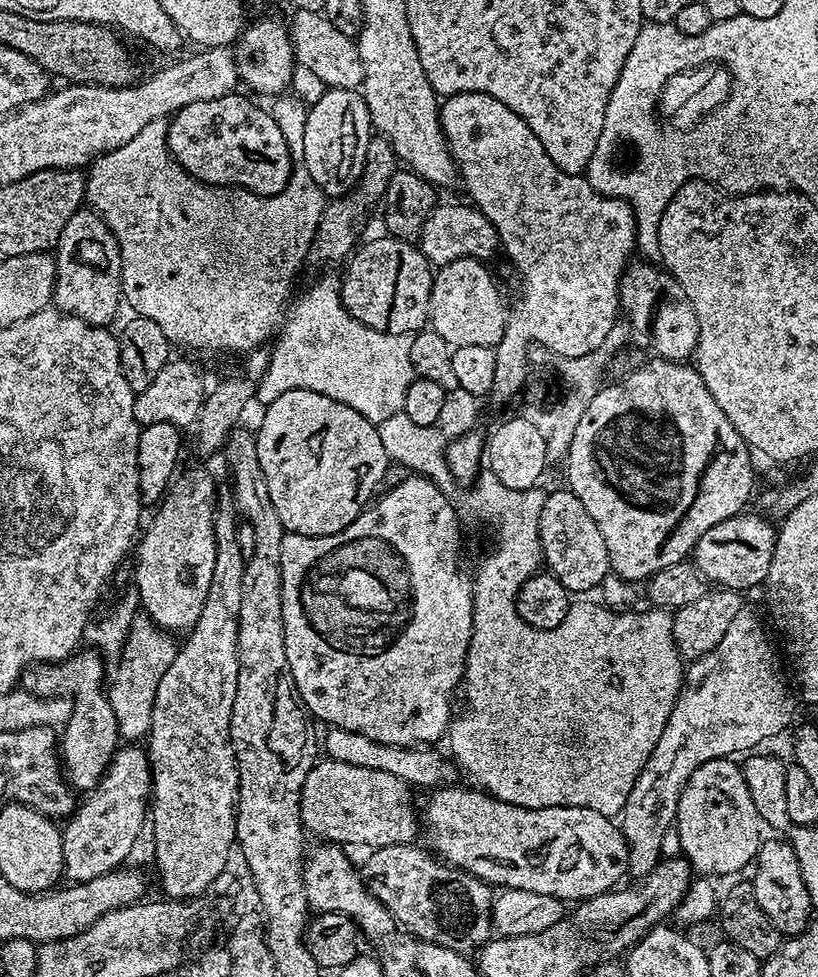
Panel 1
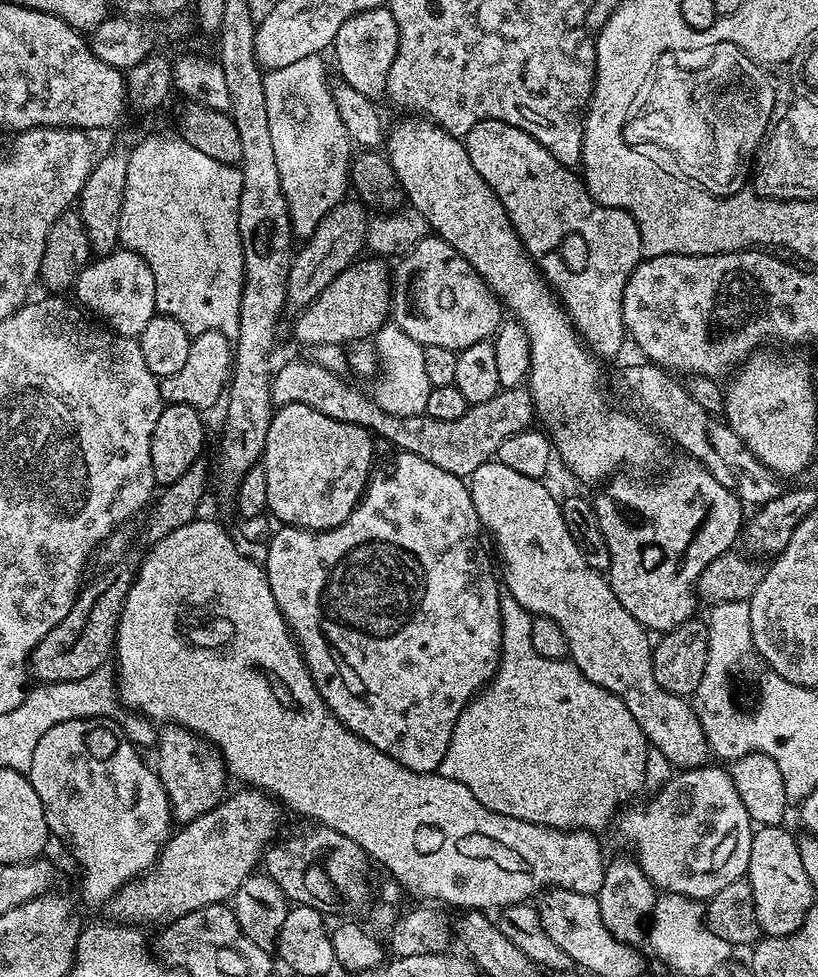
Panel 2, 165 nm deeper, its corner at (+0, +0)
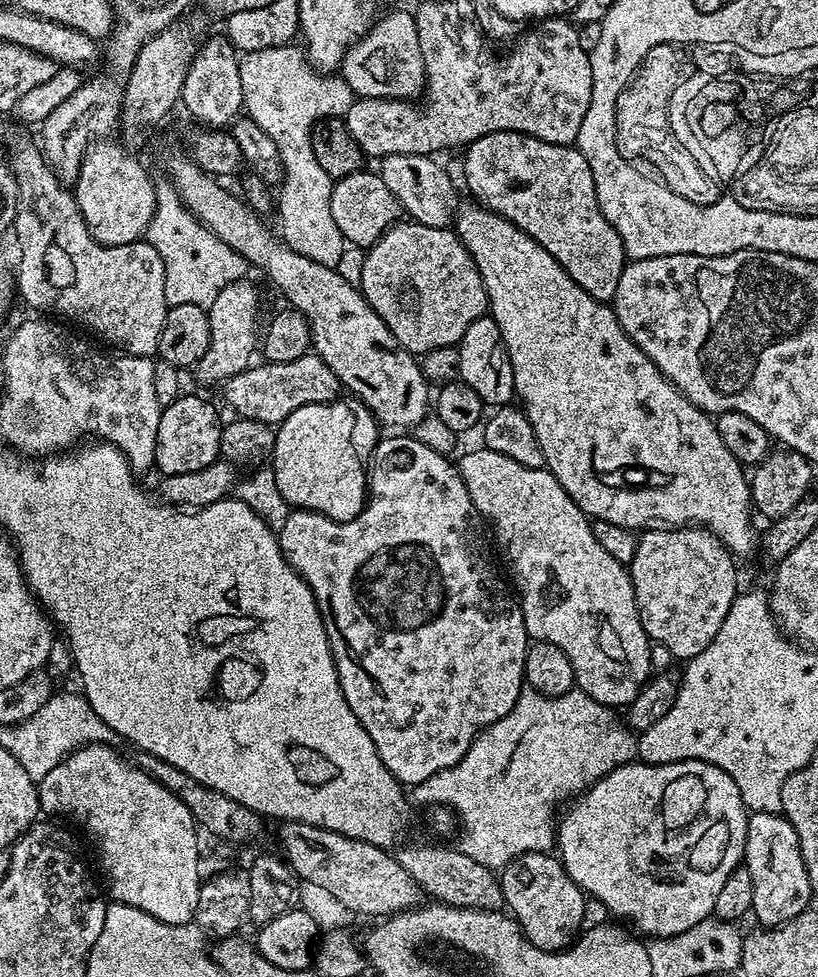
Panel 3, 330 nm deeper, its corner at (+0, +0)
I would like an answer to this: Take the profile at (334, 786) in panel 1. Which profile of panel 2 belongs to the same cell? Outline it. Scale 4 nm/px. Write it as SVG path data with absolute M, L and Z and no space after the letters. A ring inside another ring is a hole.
M244 786L239 790L241 792L236 792L233 796L232 793L225 795L209 812L194 818L189 824L177 827L171 833L152 867L121 886L106 904L106 910L112 915L109 917L113 921L133 926L159 925L161 922L171 922L179 916L185 916L187 912L233 899L242 882L261 863L264 849L277 839L281 831L280 812L282 813L281 805L267 792L251 786Z

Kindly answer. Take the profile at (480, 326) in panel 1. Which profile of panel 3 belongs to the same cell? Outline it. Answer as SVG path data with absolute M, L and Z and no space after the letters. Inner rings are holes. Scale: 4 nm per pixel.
M404 223L393 224L373 248L363 253L364 265L360 268L358 287L382 322L386 322L390 334L394 334L400 347L407 352L423 354L442 346L459 345L462 334L470 330L470 322L488 312L488 295L478 274L478 266L474 266L472 255L451 227Z

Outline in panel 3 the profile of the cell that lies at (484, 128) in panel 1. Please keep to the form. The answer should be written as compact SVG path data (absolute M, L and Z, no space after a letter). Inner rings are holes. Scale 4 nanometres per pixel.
M491 132L467 145L464 154L464 180L476 195L473 197L485 208L513 220L523 232L530 234L530 238L544 247L566 270L566 274L570 274L570 278L574 278L574 282L586 290L586 294L596 300L611 301L618 290L618 278L626 263L624 243L618 230L614 230L598 206L594 174L580 149L542 142L525 132Z

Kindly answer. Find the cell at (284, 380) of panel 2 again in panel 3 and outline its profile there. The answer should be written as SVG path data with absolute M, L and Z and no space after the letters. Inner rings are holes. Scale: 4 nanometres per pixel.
M315 354L294 358L294 362L258 364L248 367L242 374L234 374L234 378L225 380L222 385L224 400L236 411L233 413L237 417L279 426L287 416L294 414L294 410L298 410L298 406L331 404L342 392L340 379L334 370L330 370L330 366Z

